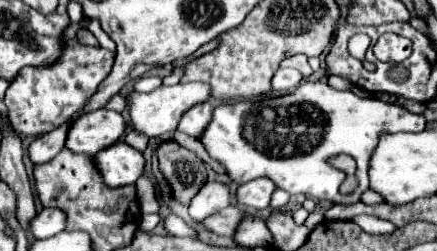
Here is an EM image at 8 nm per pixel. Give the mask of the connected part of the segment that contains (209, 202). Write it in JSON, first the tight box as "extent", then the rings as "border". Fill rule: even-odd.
{"extent":[189,181,233,223],"border":[[[207,181],[199,193],[191,199],[191,207],[189,207],[189,213],[191,213],[191,219],[197,223],[201,223],[205,217],[225,209],[227,205],[233,203],[233,197],[231,197],[231,187],[227,183],[221,183],[221,181]]]}

